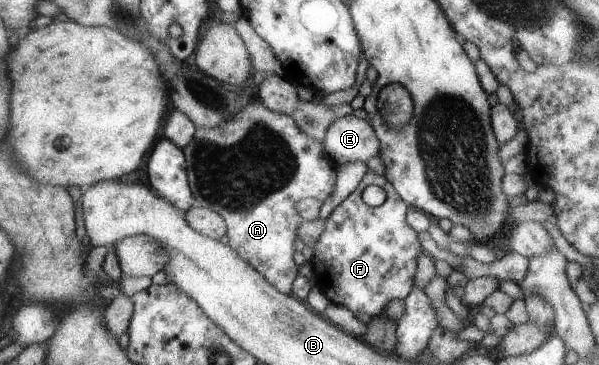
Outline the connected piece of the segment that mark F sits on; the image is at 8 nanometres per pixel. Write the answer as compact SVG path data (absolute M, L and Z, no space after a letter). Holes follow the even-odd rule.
M367 171L354 191L335 207L325 224L325 231L313 249L314 257L311 260L315 273L315 286L323 291L330 302L345 306L353 313L364 312L371 317L378 317L384 314L385 307L392 300L409 296L414 287L418 256L425 252L419 243L418 232L415 232L406 221L409 207L404 200L401 200L385 175L372 171ZM369 184L376 184L385 190L386 198L380 206L369 206L361 198L363 190Z

